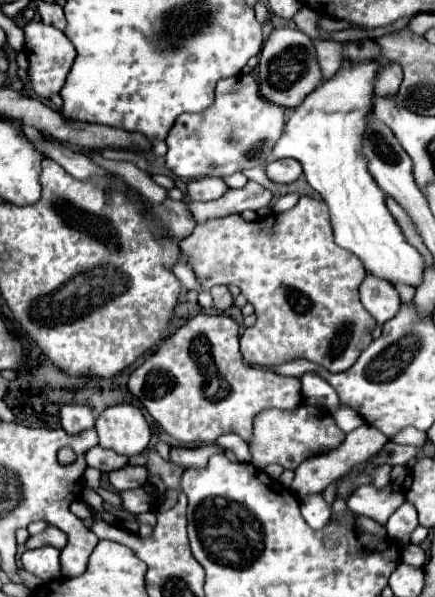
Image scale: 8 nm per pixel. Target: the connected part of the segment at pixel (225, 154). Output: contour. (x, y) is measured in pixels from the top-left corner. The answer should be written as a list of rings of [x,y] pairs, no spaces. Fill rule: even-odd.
[[[234,75],[218,81],[214,103],[202,113],[182,113],[168,137],[166,165],[184,179],[200,179],[208,175],[224,177],[242,169],[262,165],[280,139],[284,127],[284,109],[266,103],[258,93],[252,75]]]

